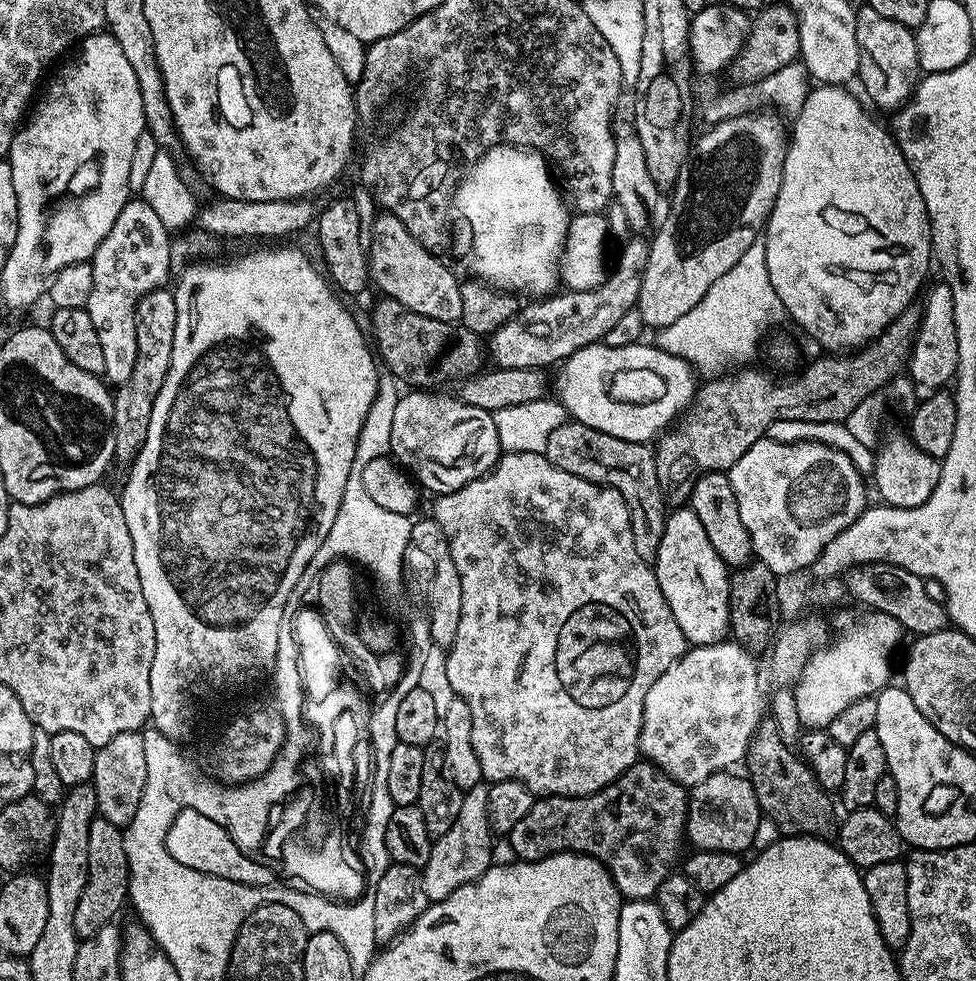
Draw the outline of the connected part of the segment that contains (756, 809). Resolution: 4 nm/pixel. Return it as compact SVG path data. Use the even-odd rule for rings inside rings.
M725 770L716 772L710 778L695 785L691 789L688 798L688 822L686 825L686 840L693 849L696 850L722 850L723 852L735 852L744 854L751 844L757 843L758 822L762 818L762 813L756 796L752 793L752 784L743 775L735 776L735 771Z

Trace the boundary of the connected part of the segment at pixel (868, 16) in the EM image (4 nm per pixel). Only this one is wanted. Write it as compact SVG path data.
M864 6L856 13L856 33L861 54L858 80L865 84L865 94L880 108L903 108L922 76L915 31Z

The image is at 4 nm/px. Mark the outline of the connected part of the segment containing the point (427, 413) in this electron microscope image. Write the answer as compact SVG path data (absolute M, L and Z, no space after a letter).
M405 391L394 410L394 426L390 426L391 455L401 468L411 473L421 489L429 488L432 494L453 492L474 482L494 467L502 455L493 413L478 410L478 406L470 406L455 395L442 396L438 392L441 391Z

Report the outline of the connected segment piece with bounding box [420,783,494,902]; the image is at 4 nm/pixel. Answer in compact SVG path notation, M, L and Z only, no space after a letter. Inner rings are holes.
M478 783L464 792L462 810L458 810L458 818L454 818L454 826L446 830L446 834L435 837L430 850L430 862L422 869L422 890L426 890L426 898L435 902L454 894L458 886L473 884L494 863L494 833L487 818L488 788Z

